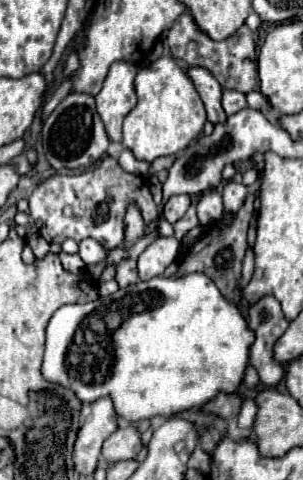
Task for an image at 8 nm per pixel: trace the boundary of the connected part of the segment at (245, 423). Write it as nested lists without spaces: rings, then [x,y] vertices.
[[[245,399],[241,409],[239,409],[239,415],[237,415],[237,421],[239,421],[239,429],[251,429],[253,427],[253,421],[255,421],[255,401],[253,399]]]

